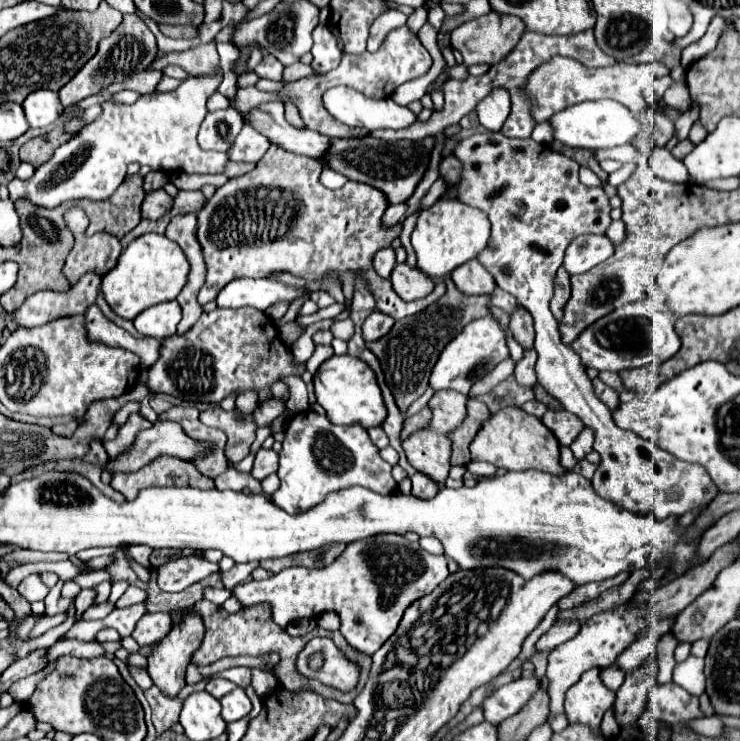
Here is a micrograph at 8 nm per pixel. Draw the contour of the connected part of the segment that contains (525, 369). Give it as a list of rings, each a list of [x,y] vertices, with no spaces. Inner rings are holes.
[[[526,351],[522,361],[516,363],[516,369],[514,369],[514,377],[520,385],[524,387],[534,387],[538,381],[536,381],[536,373],[534,373],[534,363],[536,363],[536,351]]]

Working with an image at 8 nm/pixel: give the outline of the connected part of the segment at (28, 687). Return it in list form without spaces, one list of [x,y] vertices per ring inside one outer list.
[[[57,659],[50,662],[42,671],[15,682],[8,689],[8,692],[13,695],[14,699],[19,699],[19,697],[25,699],[31,697],[38,683],[46,678],[55,669],[56,663]]]

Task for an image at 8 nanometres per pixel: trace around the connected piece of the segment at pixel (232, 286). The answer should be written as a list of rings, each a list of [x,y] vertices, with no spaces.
[[[234,279],[216,297],[218,307],[256,307],[266,311],[276,303],[294,303],[296,299],[310,297],[306,287],[290,287],[274,279]]]

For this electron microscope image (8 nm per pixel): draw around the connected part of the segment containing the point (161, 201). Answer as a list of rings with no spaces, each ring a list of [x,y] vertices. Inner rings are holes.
[[[158,189],[158,191],[152,191],[144,197],[142,201],[142,207],[140,207],[140,213],[142,213],[142,219],[160,219],[164,217],[166,213],[170,213],[172,209],[172,203],[174,199],[164,191],[164,189]]]

